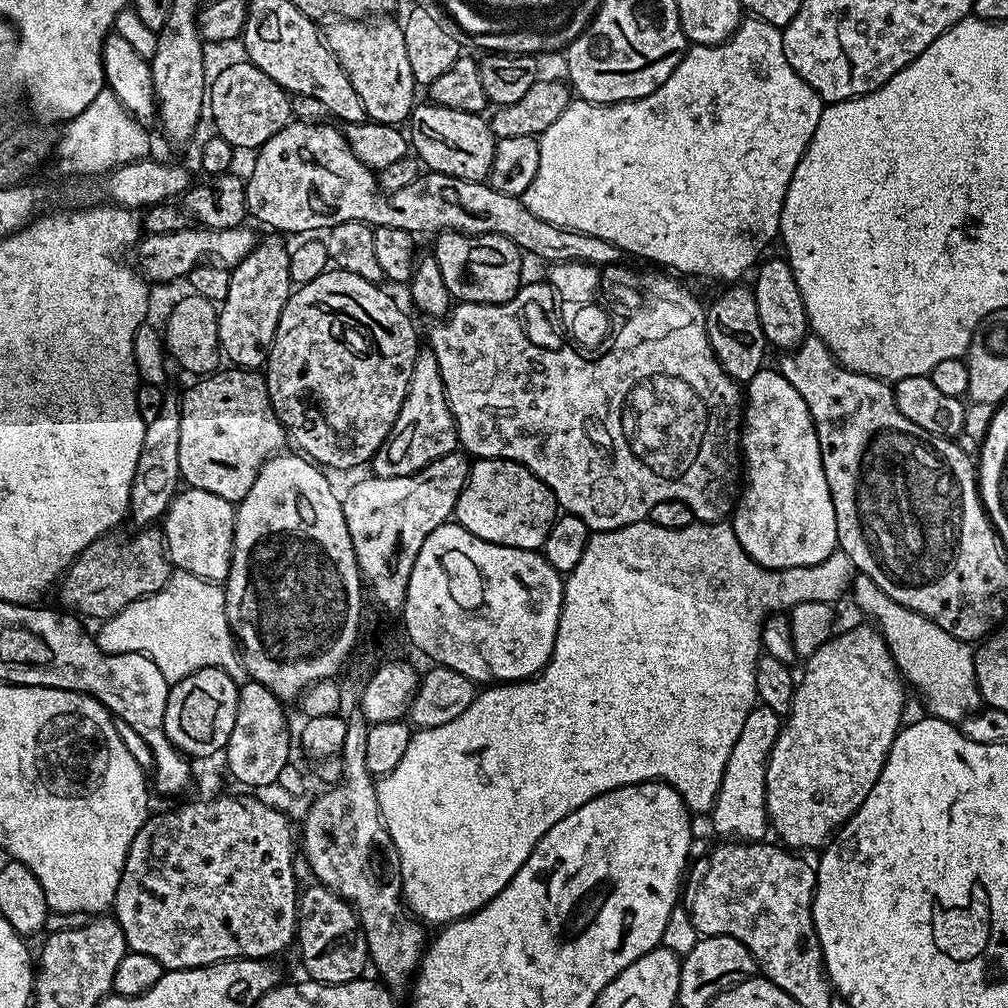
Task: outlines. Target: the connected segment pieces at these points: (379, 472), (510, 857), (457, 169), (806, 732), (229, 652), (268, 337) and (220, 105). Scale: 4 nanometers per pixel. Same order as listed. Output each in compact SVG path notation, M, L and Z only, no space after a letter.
M431 350L417 351L414 370L410 374L410 382L406 390L406 398L398 410L398 418L394 422L391 434L382 447L372 455L371 475L382 478L409 476L430 466L430 462L457 451L457 448L456 423L442 386L438 360L434 358Z
M646 519L609 532L589 535L582 558L564 580L564 601L558 618L554 650L550 654L548 665L528 680L496 682L485 687L488 688L485 692L484 689L477 691L474 702L470 702L470 706L462 710L462 714L454 718L454 722L446 722L446 726L413 731L410 746L406 746L406 754L402 754L402 762L398 762L398 766L394 766L390 774L379 777L376 797L380 818L387 839L392 839L396 856L400 859L399 883L402 885L402 900L410 912L412 907L411 915L419 918L425 925L443 926L477 912L512 881L514 874L524 865L526 858L530 858L534 846L543 838L546 830L550 830L550 826L562 822L562 818L578 810L578 806L586 806L586 802L615 788L658 780L678 790L689 813L711 813L712 804L720 793L722 774L726 770L730 750L734 750L734 742L738 742L738 734L742 734L746 718L758 704L754 670L762 655L760 628L764 625L764 617L773 612L790 610L804 600L835 605L835 600L840 600L843 596L845 599L855 575L857 570L854 562L850 562L850 554L839 550L814 566L763 568L750 559L746 550L742 550L732 525L728 522L693 522L685 528L666 530Z
M420 102L413 107L411 124L410 148L425 169L463 180L487 181L497 138L492 133L491 123L481 113Z
M863 623L841 636L833 635L803 661L804 673L799 673L796 681L794 702L783 717L780 733L768 755L768 822L771 831L780 835L779 843L792 850L823 849L866 802L866 794L874 790L874 782L882 774L882 766L905 719L905 681L879 631L871 623Z
M177 569L173 571L162 590L124 607L116 616L103 621L95 635L96 644L104 653L142 653L155 663L169 684L181 681L189 674L204 668L220 668L230 674L237 684L245 683L248 675L240 663L238 649L228 624L225 612L225 594L223 587L215 581L198 578L189 572Z
M268 234L231 269L228 293L216 317L220 352L228 355L229 365L249 370L260 370L267 365L278 318L282 318L282 310L294 291L288 257L290 248L280 240L283 239L279 235Z
M247 62L232 64L229 68L222 69L213 80L211 77L206 104L210 109L210 116L212 112L213 122L216 123L215 135L226 138L226 142L230 142L234 150L260 149L293 119L289 93L279 88L270 78L266 78L266 74L258 70L258 66Z

